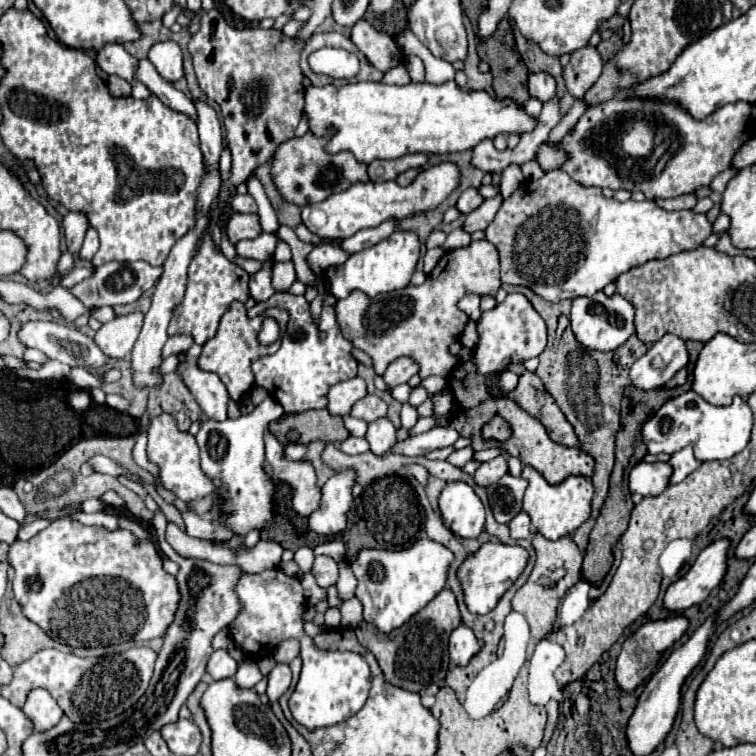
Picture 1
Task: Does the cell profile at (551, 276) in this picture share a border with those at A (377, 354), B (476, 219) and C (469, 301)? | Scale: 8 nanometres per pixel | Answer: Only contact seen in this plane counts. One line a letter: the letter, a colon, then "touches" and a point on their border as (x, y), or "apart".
A: touches (498, 258)
B: touches (495, 215)
C: apart

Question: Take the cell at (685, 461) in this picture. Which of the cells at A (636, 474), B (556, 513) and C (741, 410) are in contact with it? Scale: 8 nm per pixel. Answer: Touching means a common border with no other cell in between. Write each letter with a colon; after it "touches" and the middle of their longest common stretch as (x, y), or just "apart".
A: touches (672, 472)
B: apart
C: touches (692, 451)

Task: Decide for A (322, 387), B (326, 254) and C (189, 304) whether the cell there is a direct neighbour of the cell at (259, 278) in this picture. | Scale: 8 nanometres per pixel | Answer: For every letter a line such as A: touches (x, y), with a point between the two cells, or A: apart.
A: touches (268, 298)
B: apart
C: touches (249, 287)

